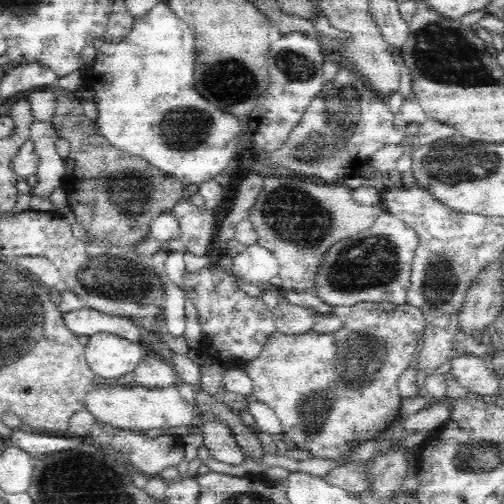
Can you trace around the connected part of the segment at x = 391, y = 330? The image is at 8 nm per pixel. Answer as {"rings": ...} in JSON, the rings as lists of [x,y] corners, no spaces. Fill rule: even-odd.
{"rings":[[[360,302],[352,306],[352,312],[346,317],[342,328],[332,334],[308,332],[306,334],[296,334],[296,336],[286,336],[285,334],[280,334],[278,331],[274,332],[274,334],[268,338],[266,348],[262,350],[260,358],[256,358],[252,364],[243,367],[252,380],[254,386],[253,396],[257,398],[258,402],[270,407],[273,412],[276,413],[289,440],[296,442],[302,450],[309,450],[314,457],[337,459],[340,458],[340,456],[343,457],[354,452],[354,448],[360,446],[362,442],[377,438],[380,431],[388,429],[392,422],[400,416],[398,409],[400,407],[401,396],[397,387],[398,378],[405,370],[413,366],[416,360],[417,350],[419,349],[420,340],[426,328],[426,318],[422,310],[416,306],[405,303],[398,306],[394,313],[384,313],[384,311],[376,307],[375,303]]]}

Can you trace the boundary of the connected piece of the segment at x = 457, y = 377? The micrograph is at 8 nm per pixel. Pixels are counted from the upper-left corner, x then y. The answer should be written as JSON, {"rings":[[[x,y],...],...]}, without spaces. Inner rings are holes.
{"rings":[[[460,356],[452,359],[451,368],[450,375],[460,389],[467,390],[471,397],[495,400],[498,381],[480,357]]]}

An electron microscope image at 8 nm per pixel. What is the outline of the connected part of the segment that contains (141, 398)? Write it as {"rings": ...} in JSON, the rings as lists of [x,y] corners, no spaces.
{"rings":[[[175,385],[161,389],[145,387],[99,387],[86,398],[86,409],[97,422],[142,433],[145,430],[170,430],[170,428],[191,428],[198,417],[195,406],[190,405],[179,394]]]}

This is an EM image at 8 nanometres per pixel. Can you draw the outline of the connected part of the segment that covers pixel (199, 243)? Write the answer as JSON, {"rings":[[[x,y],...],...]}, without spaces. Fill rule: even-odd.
{"rings":[[[184,199],[172,211],[179,222],[178,239],[186,248],[185,252],[200,258],[207,257],[217,225],[214,213],[203,206],[195,207]]]}

